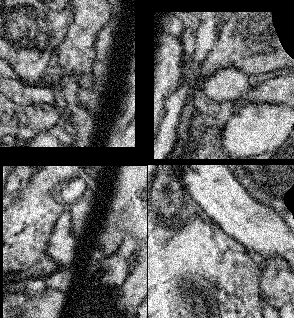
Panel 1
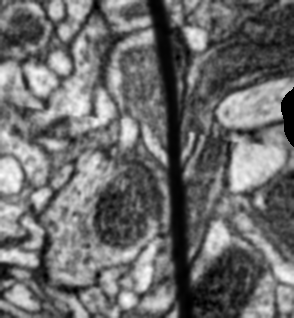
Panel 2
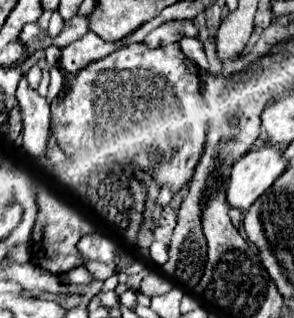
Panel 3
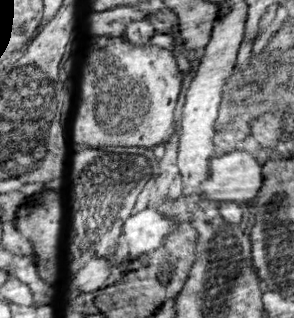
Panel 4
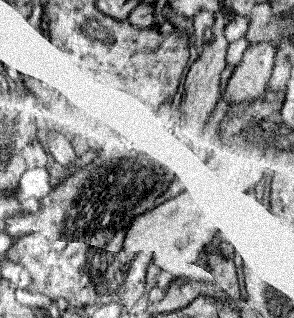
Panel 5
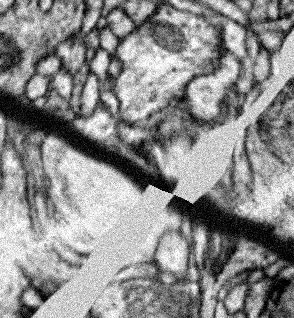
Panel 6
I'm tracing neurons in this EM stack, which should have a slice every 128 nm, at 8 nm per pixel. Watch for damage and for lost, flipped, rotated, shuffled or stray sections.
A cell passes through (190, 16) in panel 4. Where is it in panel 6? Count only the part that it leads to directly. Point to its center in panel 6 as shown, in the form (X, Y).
(62, 80)

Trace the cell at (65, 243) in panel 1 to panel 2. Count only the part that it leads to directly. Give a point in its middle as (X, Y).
(41, 198)

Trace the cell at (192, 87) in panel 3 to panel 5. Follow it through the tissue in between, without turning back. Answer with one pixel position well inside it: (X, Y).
(108, 70)

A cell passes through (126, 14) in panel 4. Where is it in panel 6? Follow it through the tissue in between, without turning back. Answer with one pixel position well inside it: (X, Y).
(136, 9)

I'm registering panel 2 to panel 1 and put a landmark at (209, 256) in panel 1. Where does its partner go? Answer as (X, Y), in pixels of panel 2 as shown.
(229, 278)

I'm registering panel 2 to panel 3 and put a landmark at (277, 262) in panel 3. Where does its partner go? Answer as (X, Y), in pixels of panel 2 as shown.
(273, 250)

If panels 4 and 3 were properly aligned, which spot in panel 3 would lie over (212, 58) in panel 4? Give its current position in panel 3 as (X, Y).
(217, 65)

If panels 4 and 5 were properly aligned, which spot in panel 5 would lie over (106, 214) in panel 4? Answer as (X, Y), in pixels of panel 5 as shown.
(114, 220)

